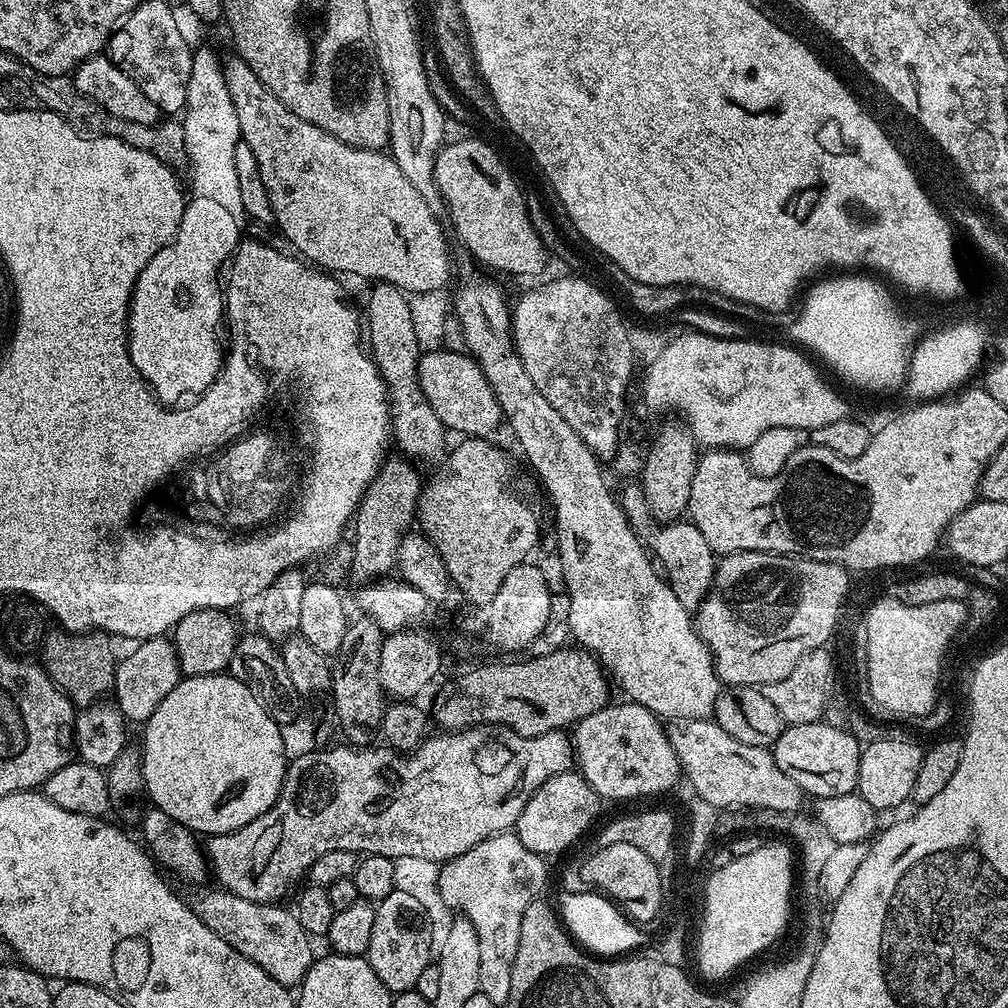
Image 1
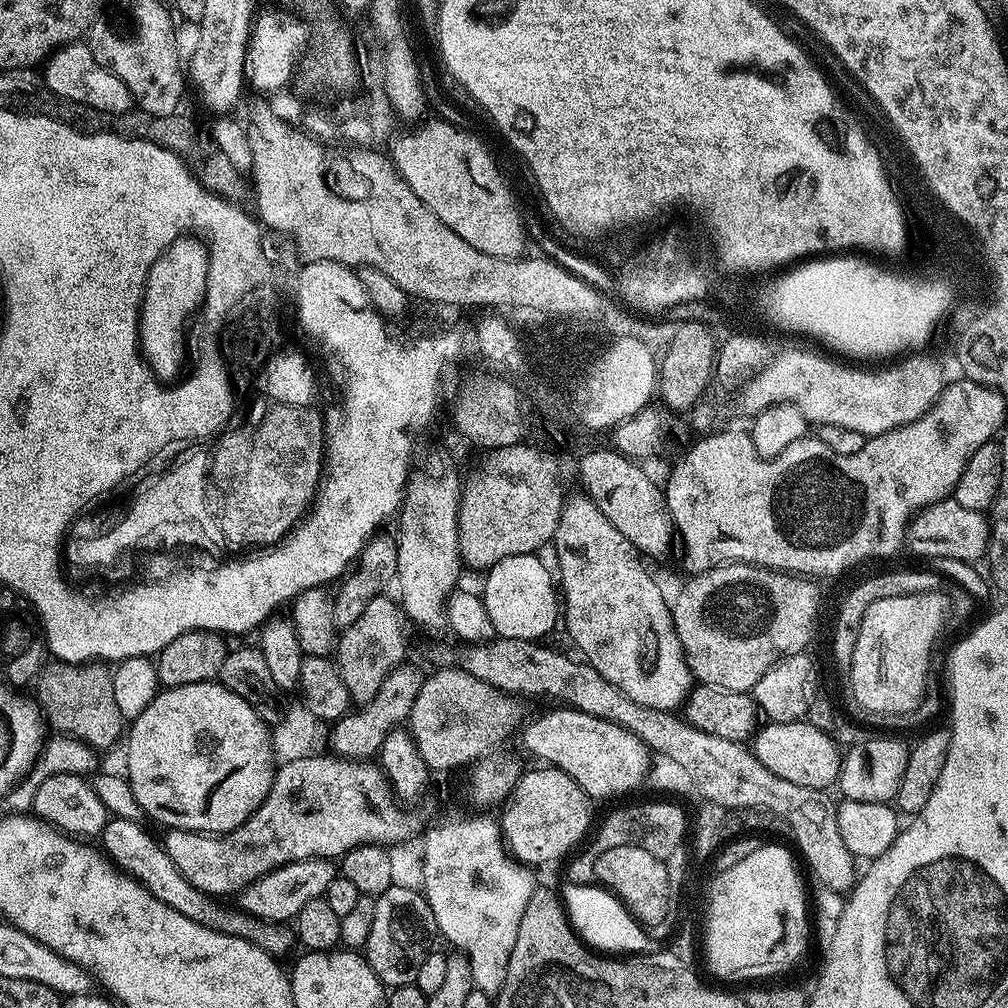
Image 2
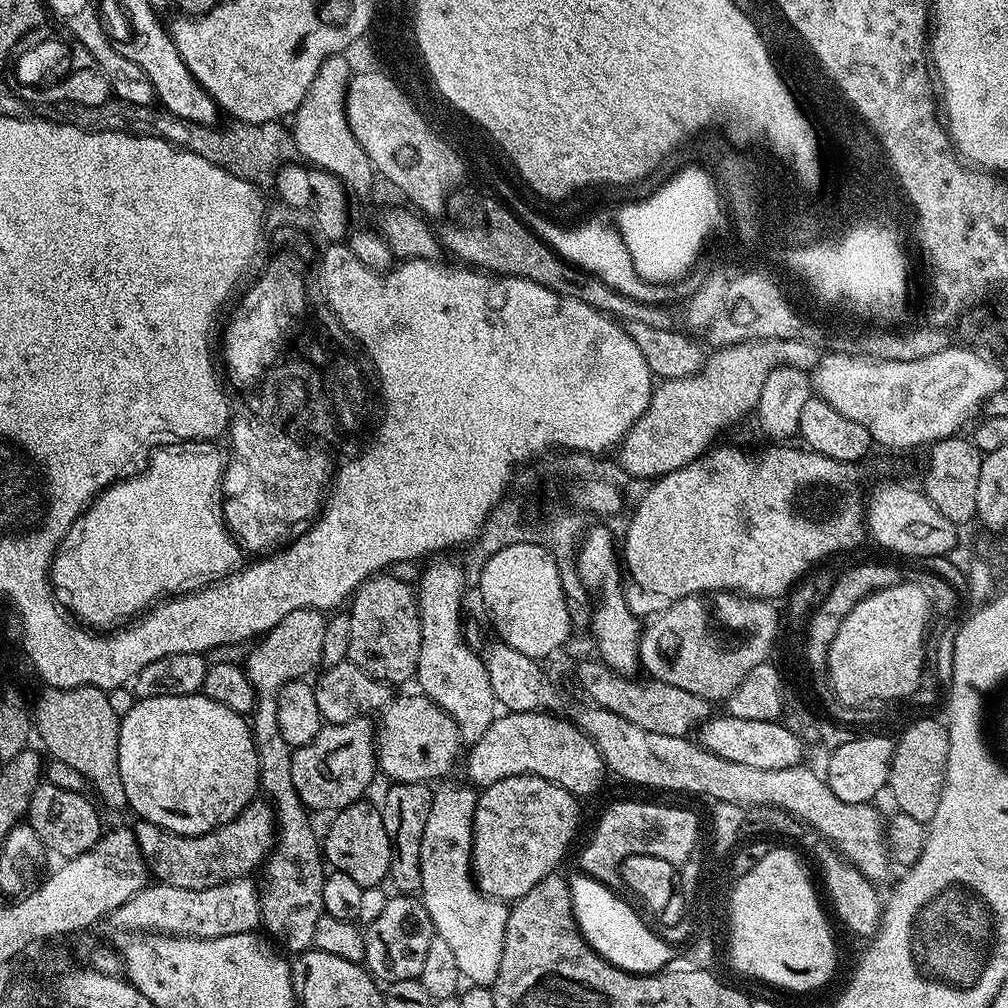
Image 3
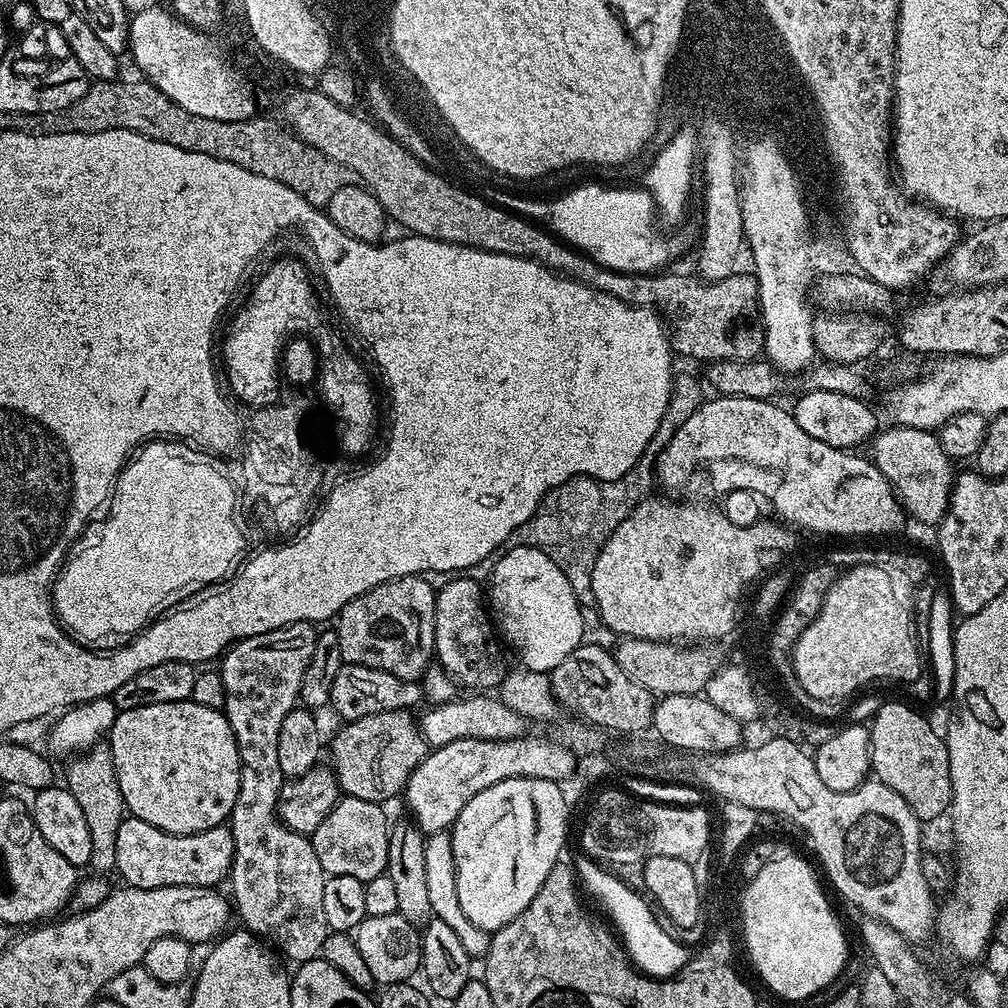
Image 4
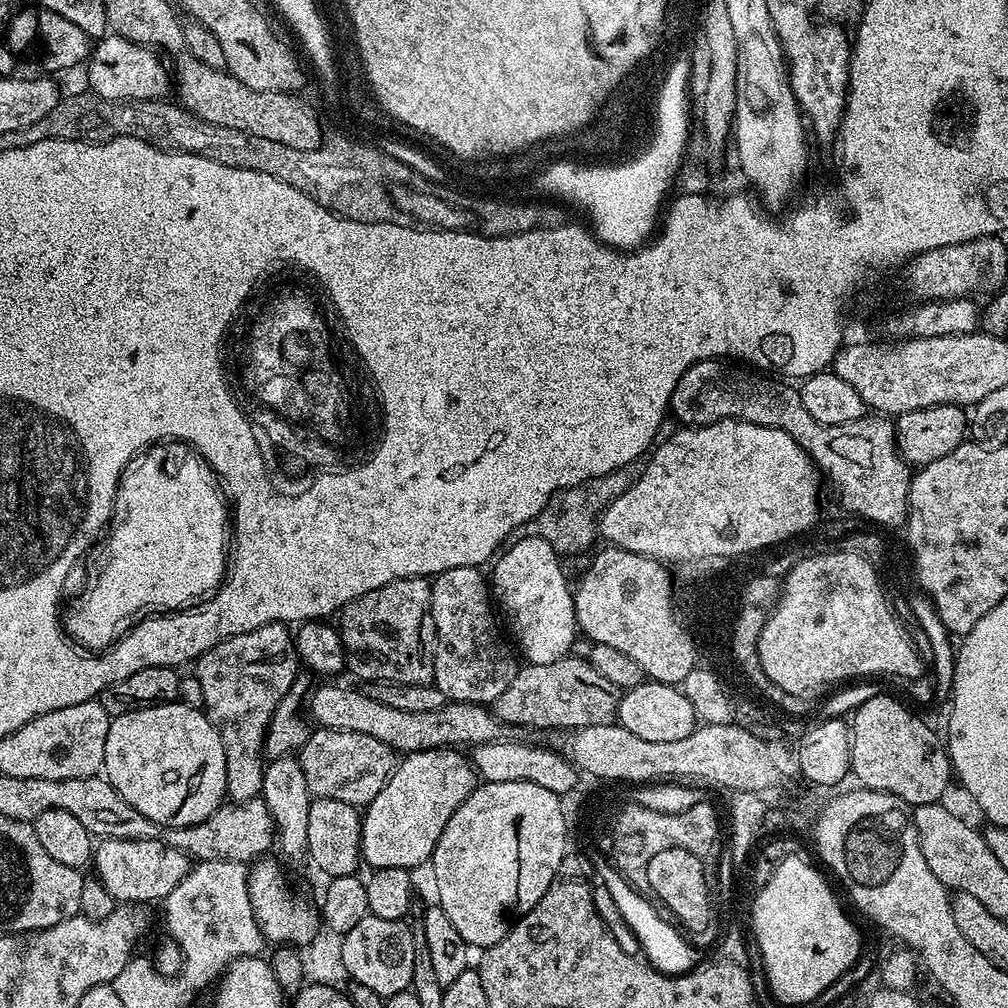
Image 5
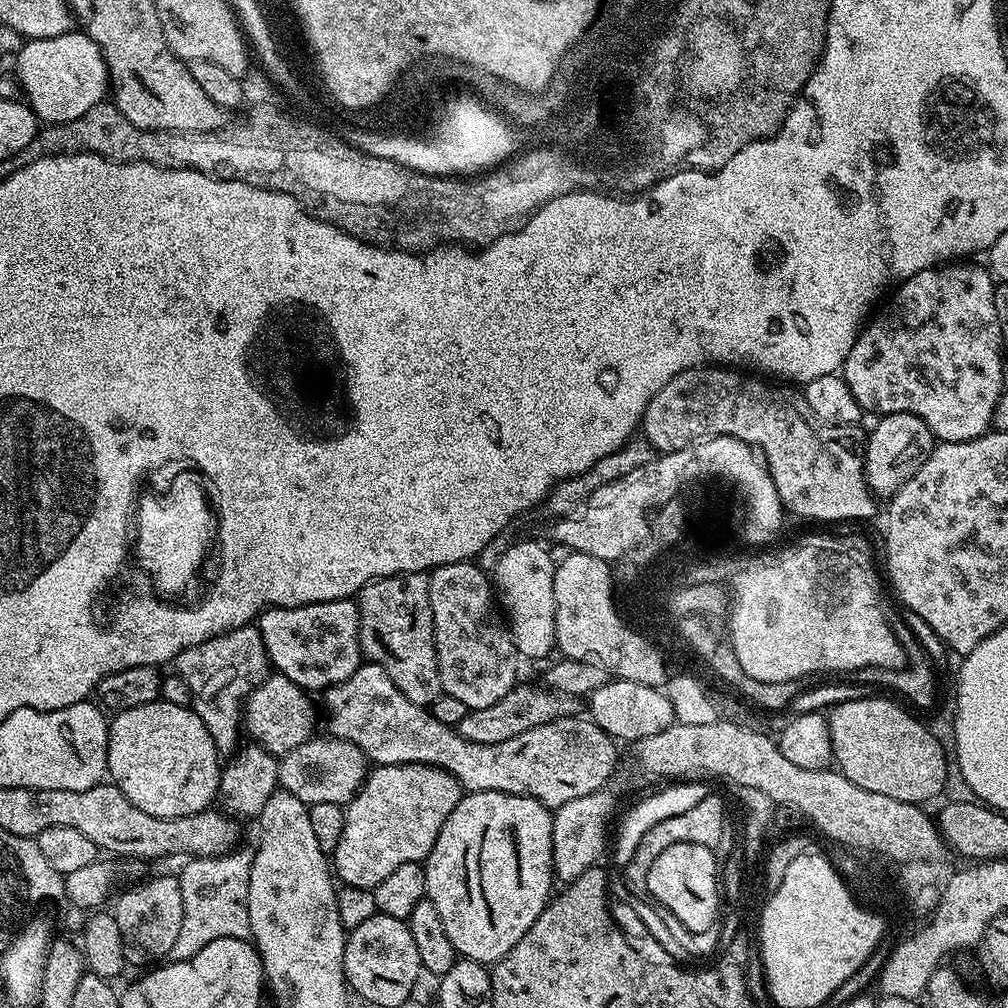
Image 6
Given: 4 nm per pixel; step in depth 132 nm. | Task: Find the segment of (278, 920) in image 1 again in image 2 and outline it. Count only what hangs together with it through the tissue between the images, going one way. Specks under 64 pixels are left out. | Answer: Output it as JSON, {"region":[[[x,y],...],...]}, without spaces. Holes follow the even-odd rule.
{"region":[[[112,818],[109,819],[102,833],[102,841],[104,840],[103,855],[121,873],[131,877],[145,891],[154,898],[158,898],[158,902],[166,902],[166,906],[186,914],[186,918],[213,927],[217,932],[224,932],[228,936],[240,936],[243,940],[250,940],[267,952],[279,953],[279,948],[284,944],[283,931],[285,929],[281,925],[255,920],[252,916],[247,916],[241,912],[216,914],[213,897],[207,896],[205,892],[194,886],[190,886],[190,882],[186,882],[186,878],[182,878],[182,874],[178,874],[178,866],[174,866],[174,862],[170,862],[170,856],[166,854],[163,843],[157,837],[155,840],[142,825],[135,824],[135,822],[136,820],[132,818]]]}

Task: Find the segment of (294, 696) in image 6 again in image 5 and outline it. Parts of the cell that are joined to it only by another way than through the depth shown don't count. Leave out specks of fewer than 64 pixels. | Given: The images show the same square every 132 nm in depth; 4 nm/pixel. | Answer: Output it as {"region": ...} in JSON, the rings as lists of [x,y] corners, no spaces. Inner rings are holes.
{"region":[[[324,682],[321,688],[320,685],[313,687],[306,705],[311,723],[330,732],[370,734],[378,738],[378,742],[386,742],[386,746],[390,746],[397,754],[464,746],[460,744],[489,744],[502,736],[502,724],[495,711],[482,704],[446,702],[442,710],[414,714],[410,710],[394,710],[394,706],[386,706],[370,698],[367,691],[343,688],[336,683],[340,682]]]}

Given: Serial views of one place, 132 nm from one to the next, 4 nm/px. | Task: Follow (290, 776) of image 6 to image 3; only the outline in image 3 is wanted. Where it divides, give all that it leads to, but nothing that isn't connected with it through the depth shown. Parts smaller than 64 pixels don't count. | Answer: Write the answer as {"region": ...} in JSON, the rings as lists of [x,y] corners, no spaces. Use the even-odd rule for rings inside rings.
{"region":[[[415,695],[389,699],[378,716],[376,763],[379,771],[389,776],[389,781],[398,784],[433,782],[451,770],[460,748],[462,752],[454,718],[430,698]]]}

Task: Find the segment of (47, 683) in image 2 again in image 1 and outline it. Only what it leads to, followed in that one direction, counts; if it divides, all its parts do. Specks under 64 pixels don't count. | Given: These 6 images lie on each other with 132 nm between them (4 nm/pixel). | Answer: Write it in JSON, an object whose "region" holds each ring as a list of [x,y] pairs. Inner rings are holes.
{"region":[[[63,630],[49,631],[42,645],[42,663],[48,677],[72,699],[77,707],[85,708],[103,701],[116,687],[118,655],[112,645],[113,637],[107,632],[94,631],[73,634]]]}

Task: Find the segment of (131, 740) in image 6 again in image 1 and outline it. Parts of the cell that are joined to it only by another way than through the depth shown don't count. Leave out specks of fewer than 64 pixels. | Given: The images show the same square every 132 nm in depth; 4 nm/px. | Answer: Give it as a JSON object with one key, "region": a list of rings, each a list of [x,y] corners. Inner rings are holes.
{"region":[[[231,674],[184,676],[178,682],[178,686],[174,686],[174,690],[170,690],[170,694],[166,694],[166,698],[162,698],[162,702],[158,702],[154,714],[150,714],[150,718],[143,721],[142,728],[144,728],[144,748],[142,747],[140,761],[144,767],[144,792],[152,799],[151,803],[155,807],[170,814],[170,818],[174,818],[174,822],[181,823],[192,833],[207,838],[238,830],[242,826],[254,822],[254,818],[266,814],[266,810],[270,810],[277,798],[280,797],[289,762],[283,748],[281,725],[276,724],[274,718],[270,718],[270,714],[264,709],[262,702],[258,702],[258,698],[254,698],[251,690],[242,682],[238,682],[238,678],[234,678]]]}

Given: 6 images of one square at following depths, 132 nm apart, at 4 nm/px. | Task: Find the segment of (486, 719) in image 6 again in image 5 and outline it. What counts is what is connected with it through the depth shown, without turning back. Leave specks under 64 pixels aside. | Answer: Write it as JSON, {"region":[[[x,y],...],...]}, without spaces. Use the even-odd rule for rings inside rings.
{"region":[[[566,655],[558,662],[520,666],[513,682],[495,700],[497,717],[504,722],[513,720],[528,728],[547,730],[571,730],[613,723],[617,719],[621,689],[616,688],[610,678],[604,678],[587,658],[576,655]]]}

